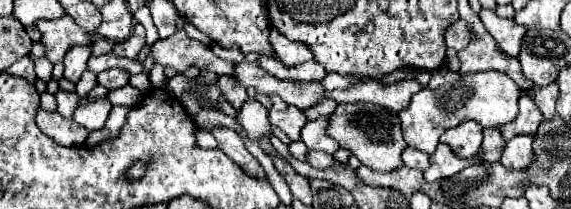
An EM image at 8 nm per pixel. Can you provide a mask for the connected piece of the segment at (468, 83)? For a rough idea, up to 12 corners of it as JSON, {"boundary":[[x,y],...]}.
{"boundary":[[502,72],[420,90],[398,112],[410,148],[432,154],[466,120],[502,126],[520,90]]}

